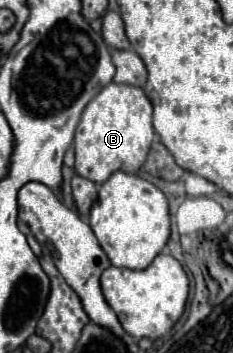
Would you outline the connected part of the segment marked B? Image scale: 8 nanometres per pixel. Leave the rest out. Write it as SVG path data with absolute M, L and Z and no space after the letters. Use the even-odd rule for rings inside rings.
M110 82L84 108L74 136L76 172L96 184L108 180L114 172L138 172L154 140L152 104L144 90L130 84Z

